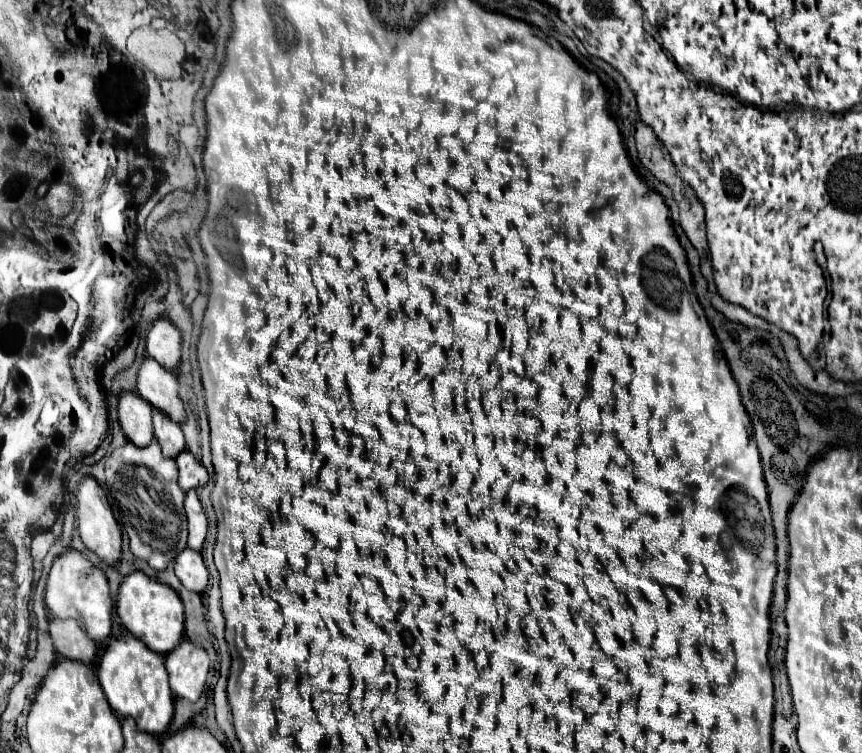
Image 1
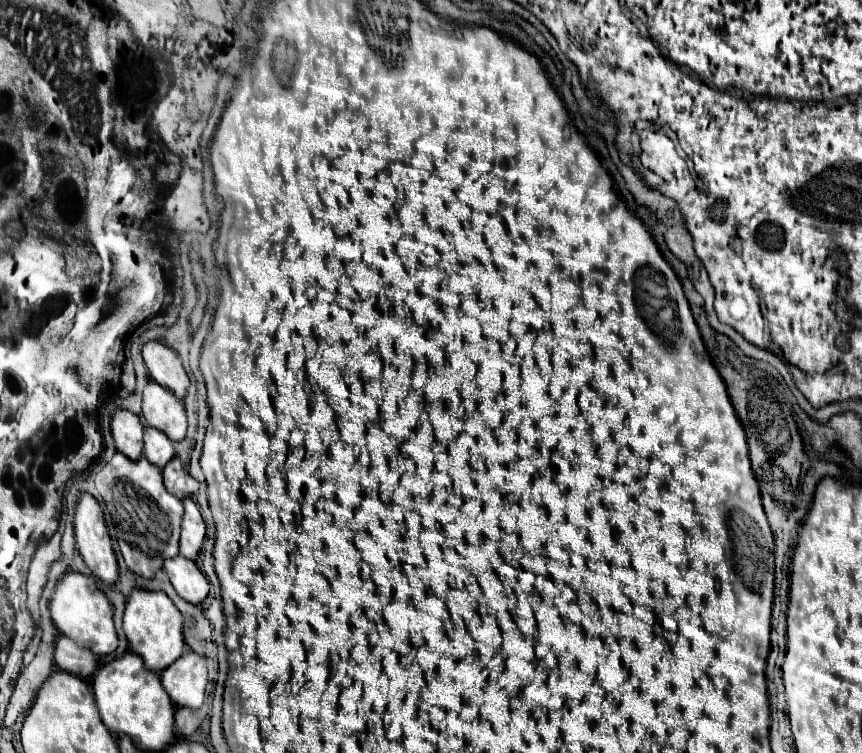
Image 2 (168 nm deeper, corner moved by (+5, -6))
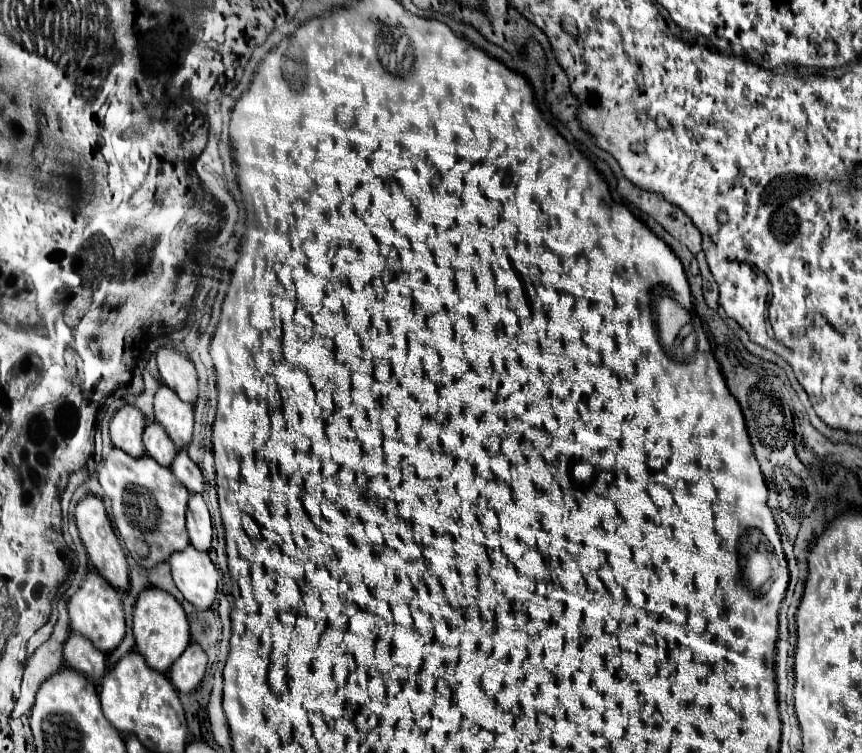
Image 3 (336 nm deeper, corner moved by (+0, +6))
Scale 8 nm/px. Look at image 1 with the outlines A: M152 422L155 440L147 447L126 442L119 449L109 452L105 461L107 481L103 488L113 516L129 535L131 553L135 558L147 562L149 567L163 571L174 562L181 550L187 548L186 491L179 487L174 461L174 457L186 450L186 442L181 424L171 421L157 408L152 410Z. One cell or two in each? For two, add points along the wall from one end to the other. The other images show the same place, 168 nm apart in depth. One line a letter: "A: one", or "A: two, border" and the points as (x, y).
A: two, border (156, 439), (160, 451), (165, 456), (173, 458)

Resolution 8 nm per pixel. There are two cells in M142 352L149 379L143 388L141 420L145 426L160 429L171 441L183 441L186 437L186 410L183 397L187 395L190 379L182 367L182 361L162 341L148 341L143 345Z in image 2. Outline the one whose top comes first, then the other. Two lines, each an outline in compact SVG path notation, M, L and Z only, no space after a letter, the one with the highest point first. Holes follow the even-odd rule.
M157 340L143 345L142 352L149 378L155 379L161 387L166 387L176 398L183 400L187 395L190 379L178 355L168 345Z
M152 378L144 384L141 420L145 426L160 429L173 442L183 441L186 437L183 400L176 398L172 391L161 387Z

